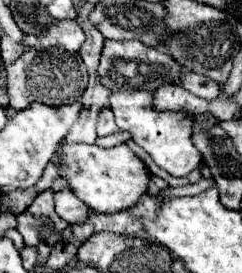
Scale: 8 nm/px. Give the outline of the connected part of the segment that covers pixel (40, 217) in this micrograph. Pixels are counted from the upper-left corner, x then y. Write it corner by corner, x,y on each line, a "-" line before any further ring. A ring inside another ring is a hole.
53,190
41,192
33,204
19,214
19,224
17,230
25,238
27,246
37,246
37,244
47,244
55,246
61,232
69,226
57,212
53,204

